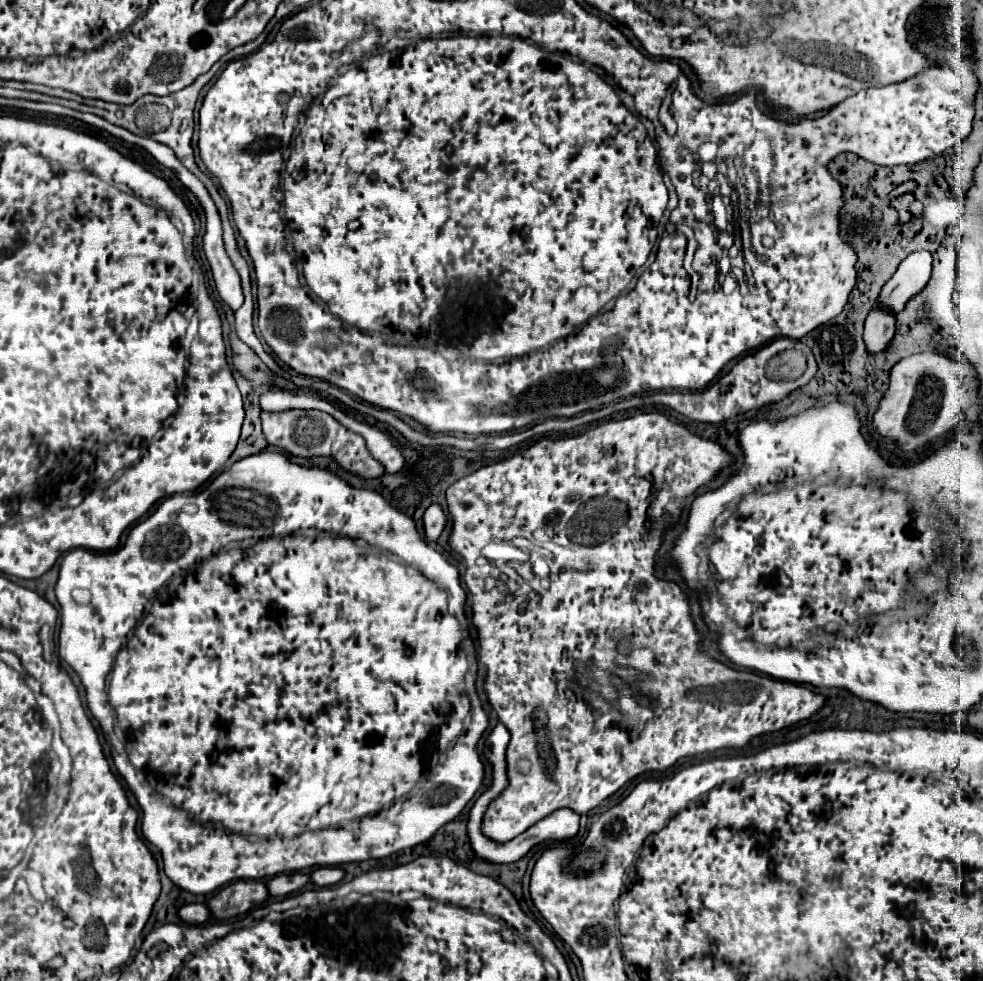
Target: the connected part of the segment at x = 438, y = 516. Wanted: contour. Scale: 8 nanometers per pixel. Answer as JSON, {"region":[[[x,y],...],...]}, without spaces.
{"region":[[[432,504],[426,508],[424,512],[424,534],[426,534],[426,540],[428,542],[434,542],[440,532],[444,530],[444,524],[446,524],[446,516],[442,512],[442,508],[438,504]]]}

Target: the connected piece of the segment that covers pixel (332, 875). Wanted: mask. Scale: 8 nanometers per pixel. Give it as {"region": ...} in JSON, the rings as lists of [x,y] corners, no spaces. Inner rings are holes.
{"region":[[[318,868],[310,874],[310,882],[316,886],[334,886],[340,882],[344,872],[340,868]]]}

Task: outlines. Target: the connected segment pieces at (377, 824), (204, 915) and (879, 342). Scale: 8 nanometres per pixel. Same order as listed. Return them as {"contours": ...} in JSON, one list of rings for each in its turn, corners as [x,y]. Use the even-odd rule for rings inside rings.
{"contours":[[[[264,451],[262,454],[254,454],[254,456],[248,456],[248,458],[242,458],[242,460],[238,460],[236,464],[232,464],[228,470],[224,470],[210,486],[206,486],[202,492],[198,492],[198,494],[188,494],[188,496],[184,496],[184,494],[178,494],[178,496],[172,496],[172,498],[166,498],[148,518],[144,518],[144,520],[140,520],[130,532],[128,532],[128,538],[126,538],[126,542],[118,548],[118,550],[114,550],[114,552],[104,552],[104,554],[98,554],[98,552],[92,552],[92,550],[86,550],[86,548],[76,548],[76,550],[70,550],[70,552],[66,552],[64,556],[62,556],[62,562],[60,562],[60,576],[58,576],[58,582],[56,582],[56,598],[58,598],[58,604],[60,604],[60,616],[62,616],[62,628],[60,628],[60,644],[58,644],[58,652],[60,652],[60,656],[78,672],[78,676],[82,678],[82,684],[86,686],[86,698],[88,698],[88,706],[90,706],[90,712],[100,720],[100,724],[102,724],[102,728],[104,728],[104,732],[106,732],[106,738],[110,740],[110,744],[112,744],[112,754],[114,754],[114,764],[116,764],[116,768],[118,768],[118,772],[120,772],[120,776],[128,782],[128,786],[130,786],[130,790],[134,792],[134,796],[136,796],[136,800],[138,800],[138,804],[140,804],[140,808],[142,808],[142,814],[144,814],[144,818],[142,818],[142,834],[154,844],[154,846],[158,846],[160,848],[160,852],[162,852],[162,860],[164,860],[164,872],[166,872],[166,876],[176,884],[176,886],[180,886],[182,890],[186,890],[186,892],[192,892],[192,894],[210,894],[210,892],[214,892],[214,890],[218,890],[218,888],[222,888],[222,886],[226,886],[226,884],[230,884],[230,882],[234,882],[234,880],[264,880],[264,878],[268,878],[268,876],[276,876],[276,874],[282,874],[282,872],[296,872],[296,870],[302,870],[302,868],[312,868],[312,866],[338,866],[338,864],[346,864],[346,862],[362,862],[362,860],[370,860],[370,858],[386,858],[386,856],[390,856],[390,854],[394,854],[394,852],[398,852],[398,850],[404,850],[404,848],[410,848],[410,846],[416,846],[416,844],[420,844],[420,842],[424,842],[424,840],[428,840],[440,826],[444,826],[446,822],[450,822],[454,816],[458,816],[460,812],[462,812],[462,808],[472,800],[472,796],[478,792],[478,788],[480,788],[480,784],[482,784],[482,776],[484,776],[484,766],[482,766],[482,762],[480,762],[480,756],[478,756],[478,752],[476,752],[476,744],[478,744],[478,740],[480,740],[480,736],[484,734],[484,730],[486,730],[486,726],[488,726],[488,718],[486,718],[486,712],[482,710],[482,706],[480,706],[480,700],[478,700],[478,694],[476,694],[475,689],[475,681],[477,679],[477,667],[474,666],[469,668],[467,675],[465,676],[465,683],[467,686],[466,694],[464,694],[464,674],[466,674],[466,670],[468,670],[468,662],[466,662],[466,654],[462,652],[462,636],[460,636],[460,622],[452,616],[452,614],[448,614],[448,598],[444,598],[444,590],[440,590],[440,588],[444,588],[444,590],[450,590],[450,612],[458,618],[458,620],[462,620],[462,628],[466,630],[468,628],[468,620],[466,620],[466,616],[464,616],[464,598],[466,598],[466,594],[464,594],[464,590],[460,588],[460,576],[458,576],[458,570],[442,556],[442,554],[438,554],[434,548],[430,548],[426,542],[424,542],[424,538],[418,534],[418,530],[416,530],[416,524],[414,524],[414,520],[410,518],[410,516],[406,516],[406,514],[402,514],[402,512],[398,512],[396,508],[392,508],[386,500],[384,500],[384,496],[380,496],[378,492],[372,492],[372,490],[356,490],[356,488],[352,488],[352,486],[348,486],[344,480],[340,480],[338,476],[334,476],[332,472],[326,472],[326,470],[320,470],[320,468],[302,468],[302,466],[298,466],[298,464],[294,464],[294,462],[288,462],[282,454],[278,454],[278,452],[269,452]],[[300,530],[316,530],[316,532],[328,532],[328,534],[340,534],[340,536],[346,536],[346,538],[328,538],[328,534],[318,534],[318,536],[308,536],[308,534],[296,534],[296,532],[300,532]],[[242,540],[264,540],[264,542],[258,542],[256,544],[256,548],[262,548],[258,554],[264,554],[266,552],[266,558],[210,558],[212,554],[216,554],[216,552],[220,552],[222,548],[226,548],[228,544],[232,544],[232,542],[242,542]],[[72,588],[88,588],[90,592],[92,592],[92,602],[88,604],[88,606],[80,606],[80,604],[76,604],[74,600],[72,600],[72,596],[70,596],[70,590]],[[152,600],[152,608],[150,608],[150,612],[144,616],[144,620],[140,622],[140,626],[136,626],[138,624],[138,620],[140,620],[140,616],[142,616],[142,612],[144,612],[144,608],[146,608],[146,604]],[[282,654],[286,654],[288,656],[288,662],[292,662],[292,664],[276,664],[276,656],[282,656]],[[110,670],[112,670],[112,678],[110,678],[110,694],[108,694],[108,700],[110,700],[110,704],[112,706],[108,706],[108,700],[106,700],[106,678],[108,678],[108,674],[110,674]],[[468,698],[470,698],[470,724],[468,724],[468,728],[466,728],[466,732],[464,734],[460,734],[460,730],[464,730],[464,718],[468,716]],[[398,704],[400,704],[400,710],[402,710],[402,704],[404,704],[404,720],[402,720],[402,716],[400,716],[400,720],[398,720]],[[404,750],[412,750],[410,754],[404,754]],[[132,766],[136,766],[138,770],[144,770],[146,774],[150,774],[150,776],[154,776],[154,780],[158,782],[158,786],[160,786],[160,792],[166,796],[166,798],[170,798],[168,802],[164,802],[162,800],[162,796],[160,794],[156,794],[156,788],[154,786],[144,786],[144,780],[140,780],[138,778],[138,774],[136,774],[136,770],[132,768]],[[196,820],[202,820],[204,824],[206,822],[220,822],[220,824],[212,824],[212,828],[206,828],[202,822],[196,822]],[[248,838],[258,838],[256,842],[250,842]]],[[[186,904],[178,910],[178,918],[184,924],[204,924],[208,922],[210,914],[208,914],[206,904]]],[[[872,308],[864,326],[864,344],[870,354],[880,354],[894,338],[894,314]]]]}

